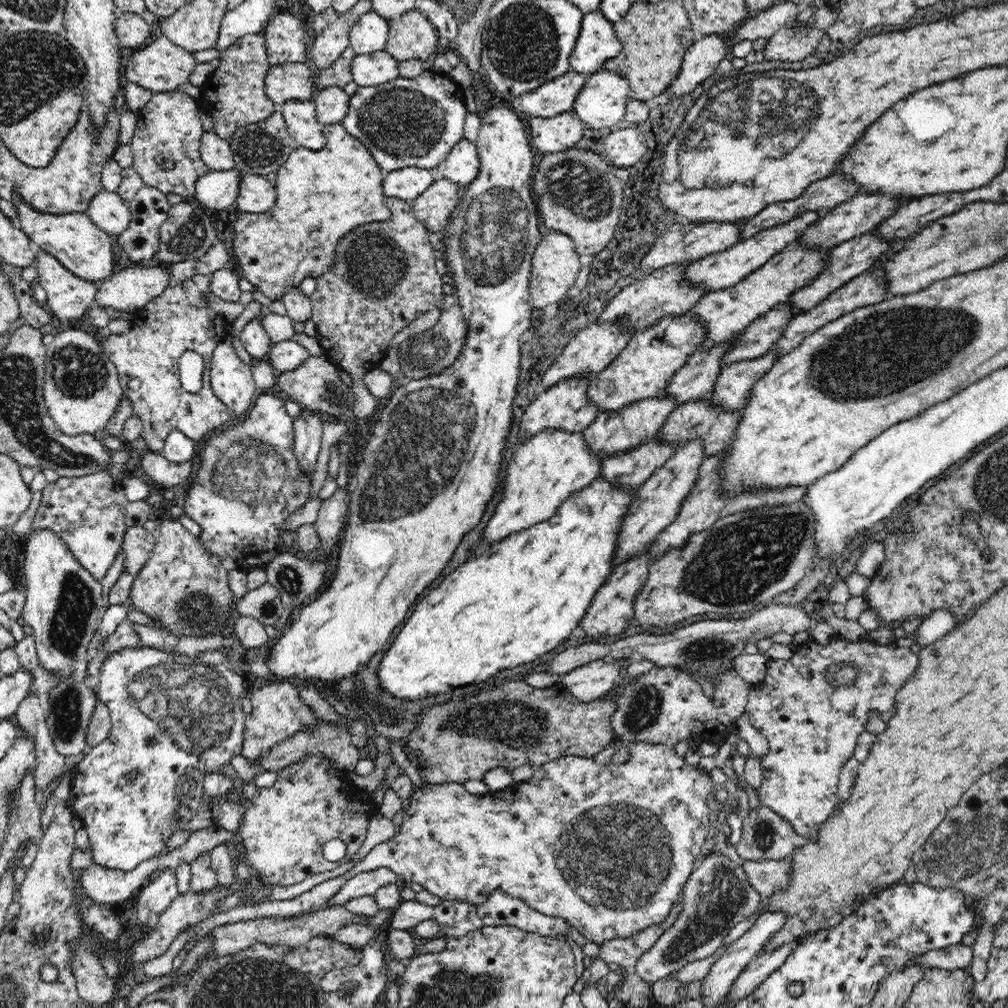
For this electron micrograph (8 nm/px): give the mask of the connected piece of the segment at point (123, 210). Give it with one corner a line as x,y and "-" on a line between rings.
103,189
92,198
86,214
100,230
121,235
132,222
132,211
127,201
117,192

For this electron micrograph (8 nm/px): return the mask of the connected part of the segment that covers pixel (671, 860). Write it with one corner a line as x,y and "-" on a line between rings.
613,740
604,750
594,754
594,756
563,756
562,758
552,760
546,764
540,765
535,770
535,775
530,780
513,783
511,786
502,790
488,792
485,795
474,795
464,789
464,785
455,782
447,782
437,785
420,787
418,790
411,793
403,816
403,821
400,825
400,832
392,839
388,839
382,843
378,843
367,854
366,858
356,863
349,871
335,878
328,879
322,884
317,884
314,888
310,888
308,892
303,892
300,896
290,898
290,900
279,901
264,901
256,904
244,904
229,910
228,912
216,913
210,915
206,920
198,922
188,929
185,929
172,941
172,944
155,959
148,962
134,965
132,972
126,978
117,980
117,993
115,998
120,998
124,994
128,994
140,982
148,982
156,976
164,976
172,970
172,962
178,956
178,953
188,944
191,938
200,940
208,936
214,929
228,923
237,923
240,921
256,920
262,917
294,917
296,915
310,913
312,911
320,911
329,906
331,898
338,894
338,891
344,886
347,880
350,880
354,875
366,872
375,868
391,868
401,880
412,880
416,884
421,884
424,889
437,896
440,900
456,900
472,905
484,904
484,901
490,896
491,892
500,891
512,898
518,898
528,907
546,915
560,917
567,922
588,941
595,942
601,945
603,942
614,940
617,938
630,938
632,935
638,934
646,930
653,924
664,922
674,904
678,903
689,876
695,869
695,864
700,857
700,848
706,842
710,830
710,803
708,803
708,795
713,791
714,784
712,777
708,771
694,766
686,761
683,756
676,753
676,749
671,744
662,744
660,742
628,742
626,746
630,750
630,758
623,764
616,764
612,761
612,756
621,747
624,746
621,740

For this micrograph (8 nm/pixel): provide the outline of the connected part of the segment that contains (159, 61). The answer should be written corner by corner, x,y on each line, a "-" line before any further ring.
162,35
151,39
140,49
126,52
123,76
128,79
128,83
136,83
154,93
176,91
179,86
190,82
190,74
194,72
197,64
192,52
184,50

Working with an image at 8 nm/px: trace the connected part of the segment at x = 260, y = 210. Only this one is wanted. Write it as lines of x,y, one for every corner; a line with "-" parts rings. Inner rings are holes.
244,175
240,183
238,210
250,214
264,214
276,206
275,186
258,175

